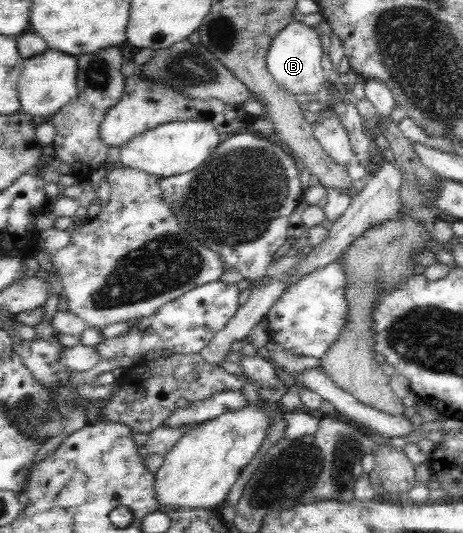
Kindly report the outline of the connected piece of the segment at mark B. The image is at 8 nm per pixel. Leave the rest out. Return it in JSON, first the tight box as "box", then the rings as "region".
{"box":[265,20,327,97],"region":[[[295,20],[272,39],[265,56],[265,67],[281,90],[294,97],[314,96],[324,90],[324,82],[327,82],[321,66],[323,52],[318,30]]]}

